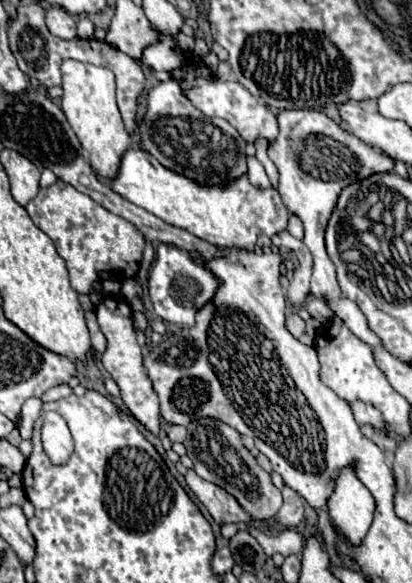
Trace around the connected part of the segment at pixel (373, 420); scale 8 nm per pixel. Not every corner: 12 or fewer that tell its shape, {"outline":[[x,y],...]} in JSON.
{"outline":[[358,401],[352,405],[358,425],[384,433],[378,409]]}

